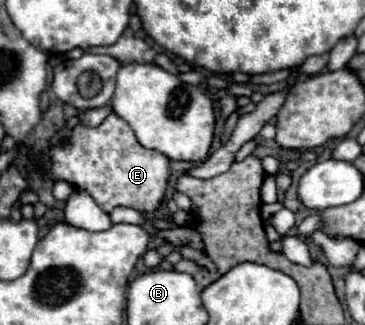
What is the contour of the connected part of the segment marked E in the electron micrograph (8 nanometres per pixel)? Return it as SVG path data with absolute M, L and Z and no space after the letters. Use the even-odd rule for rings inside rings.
M114 112L98 126L86 128L78 124L72 130L72 138L50 150L52 168L48 176L54 180L66 180L74 188L86 190L104 212L112 212L116 206L134 210L154 210L164 198L166 182L170 176L168 158L156 150L140 146L132 128Z

